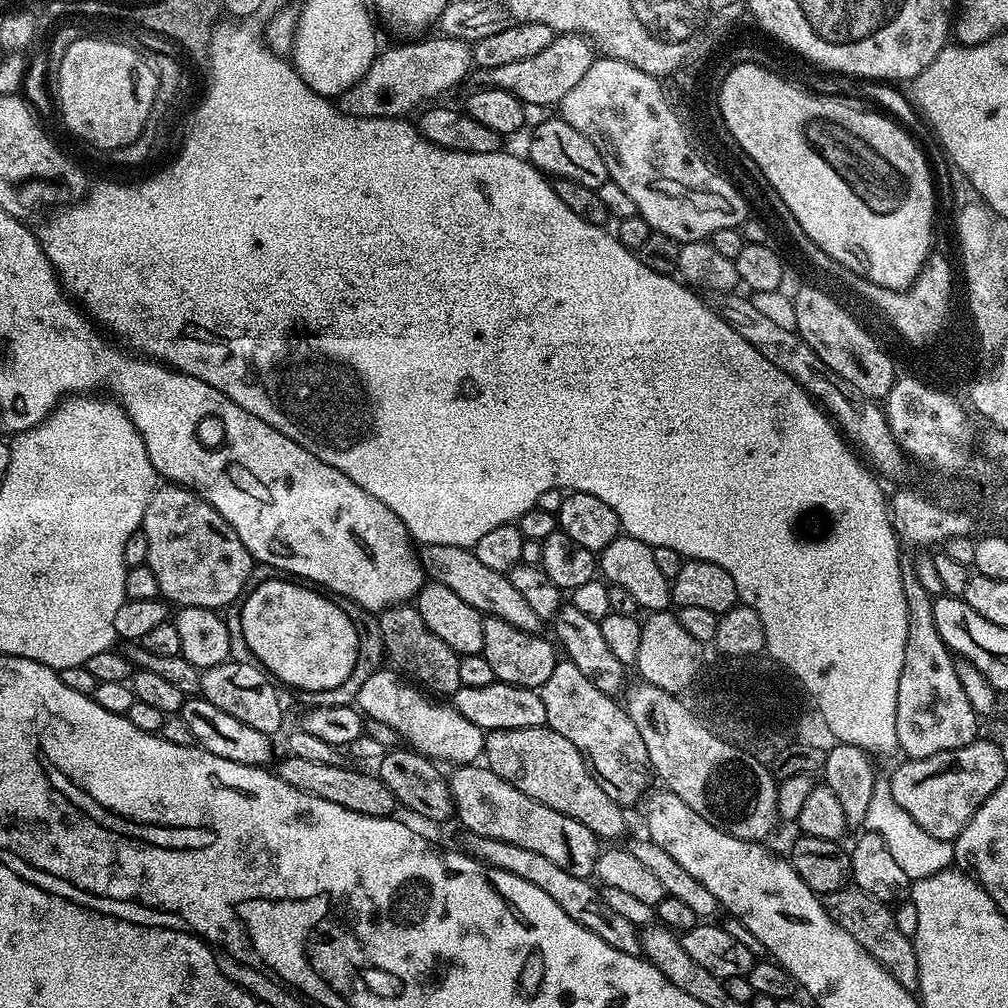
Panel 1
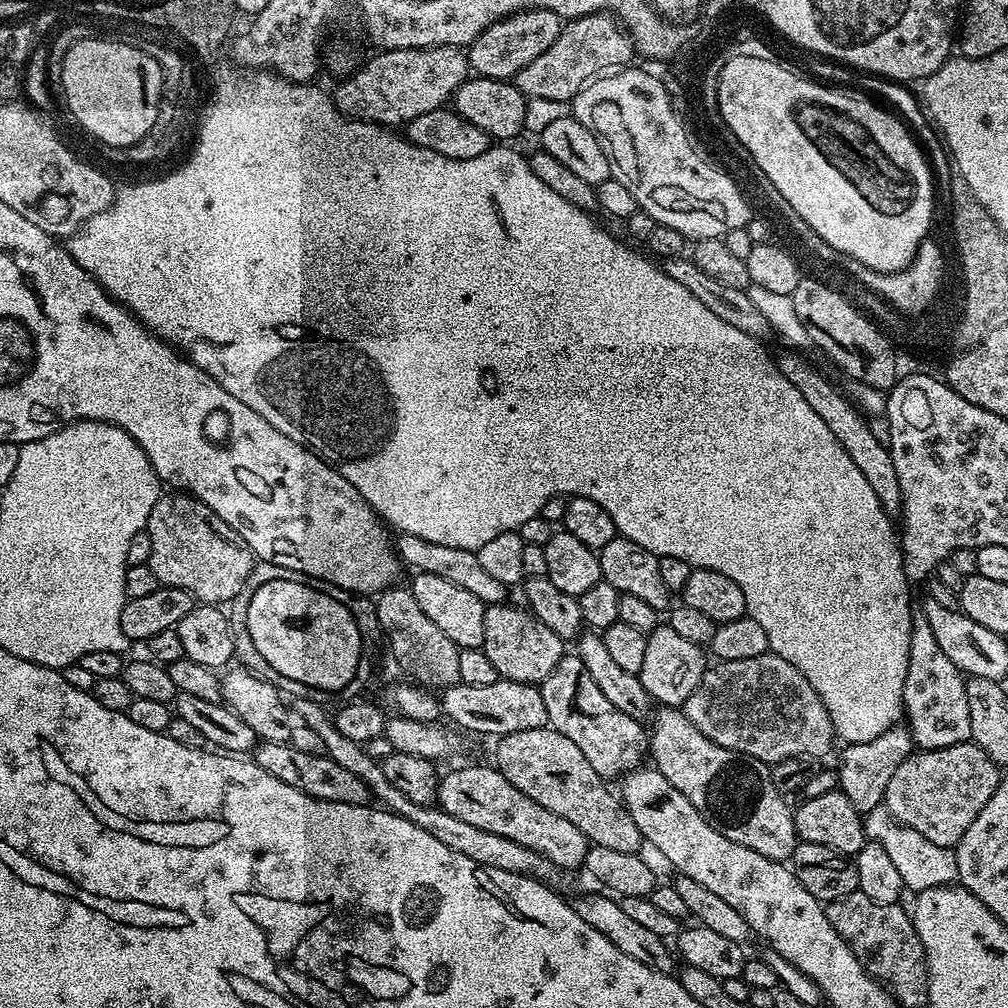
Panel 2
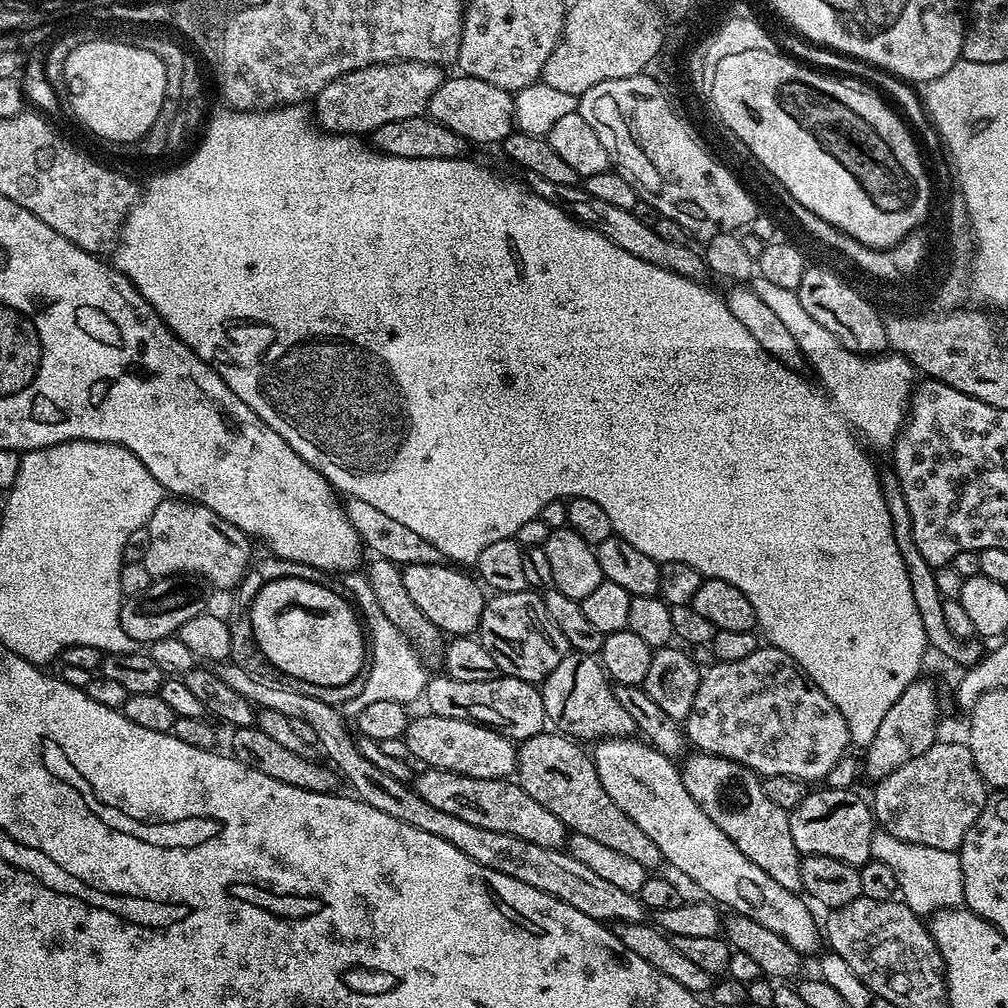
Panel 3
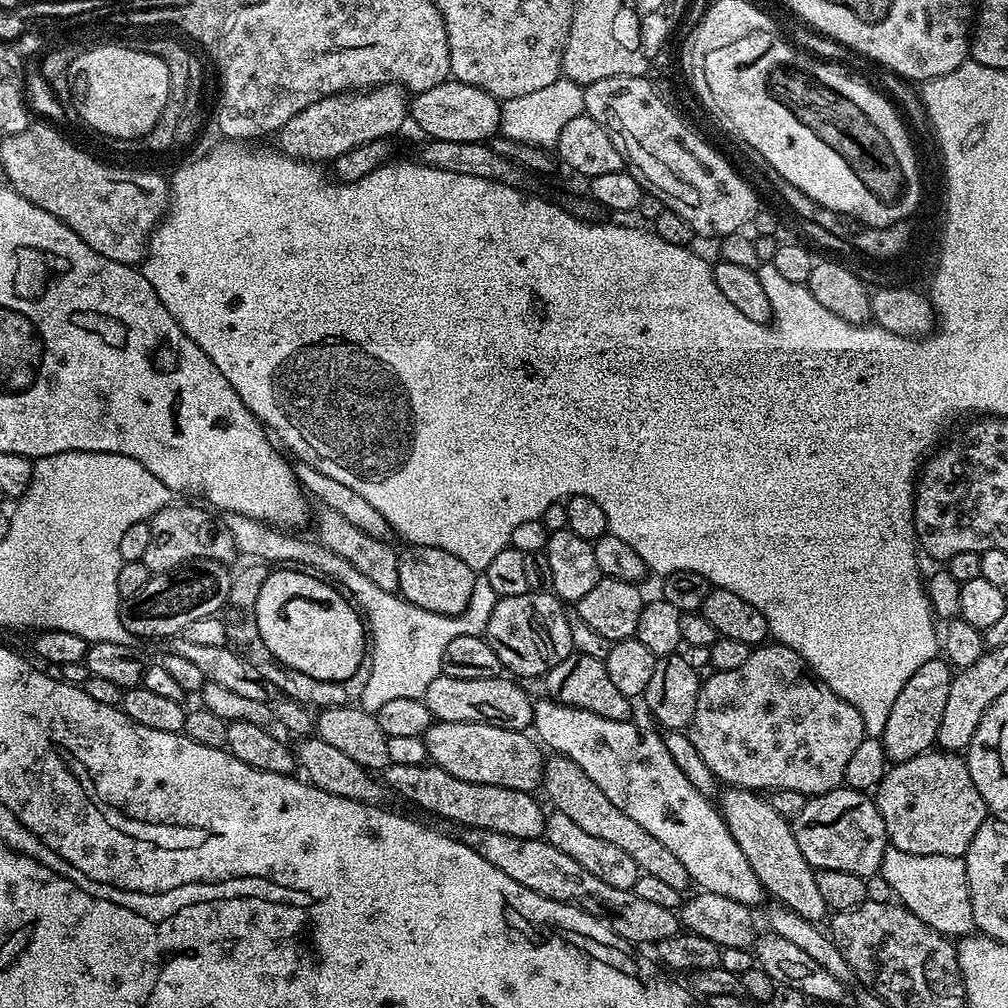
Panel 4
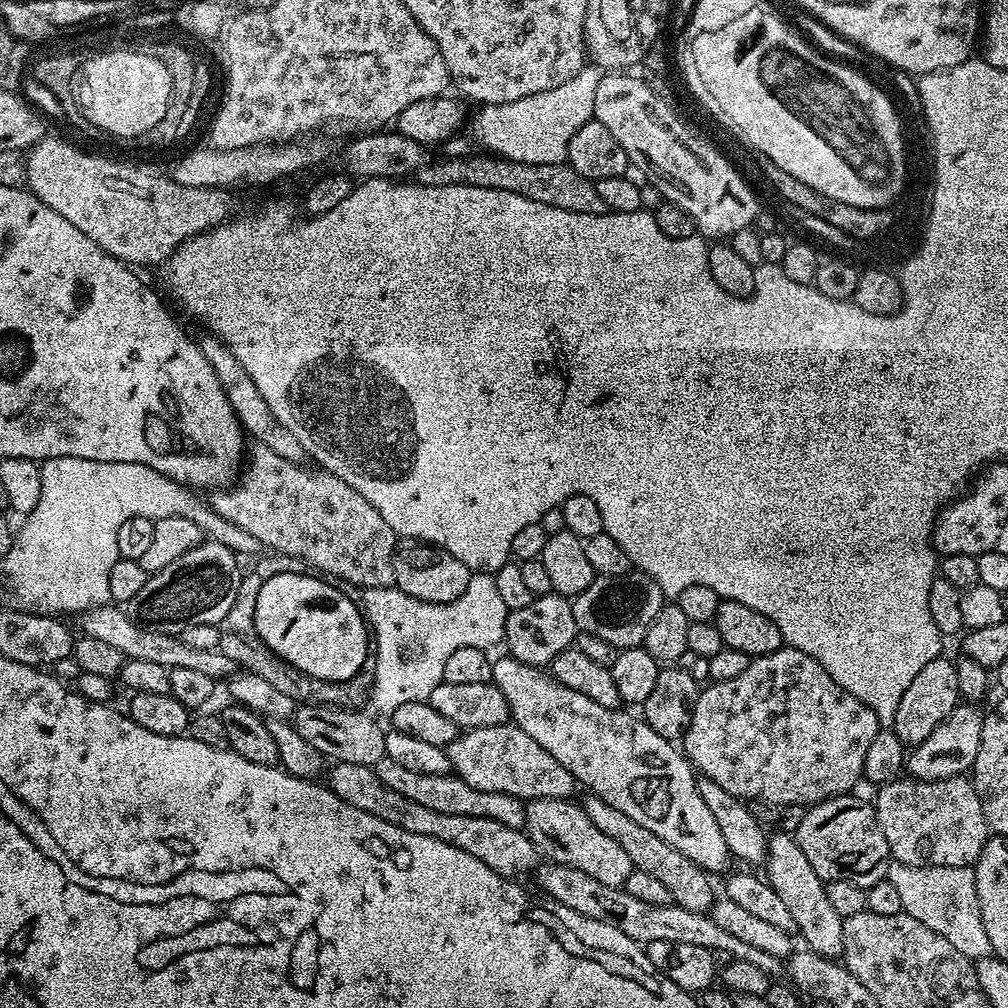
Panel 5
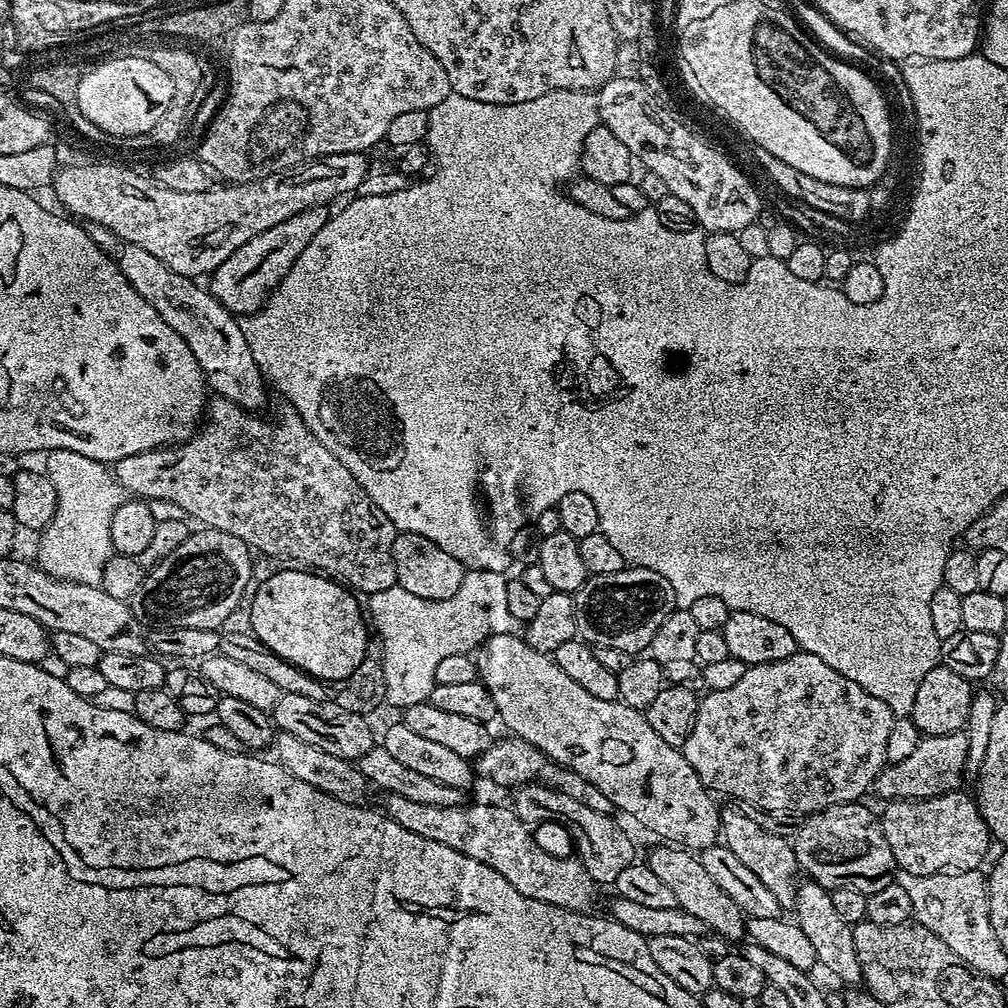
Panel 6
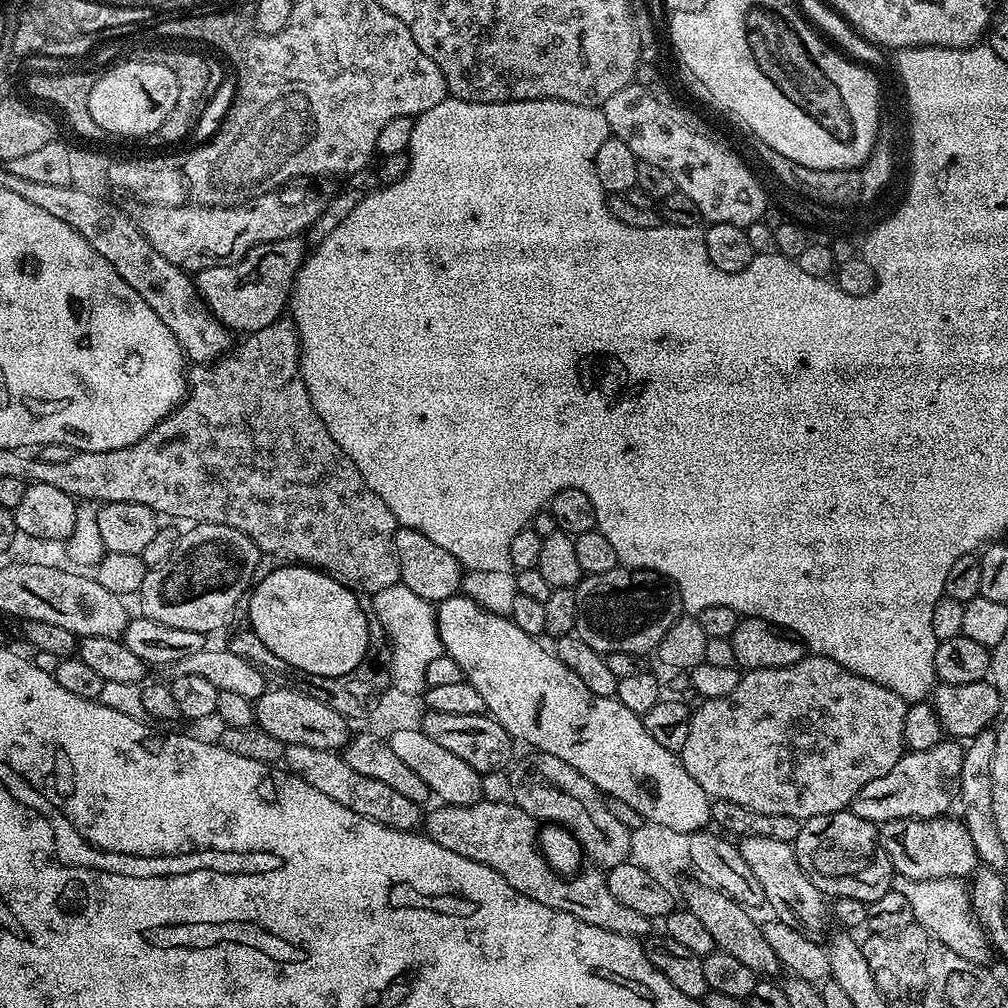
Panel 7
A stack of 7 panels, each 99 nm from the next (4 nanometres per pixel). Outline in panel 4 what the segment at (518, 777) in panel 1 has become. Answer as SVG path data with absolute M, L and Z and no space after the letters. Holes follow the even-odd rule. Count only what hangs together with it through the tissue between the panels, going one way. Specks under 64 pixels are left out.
M552 754L545 759L542 788L548 791L553 809L578 822L586 834L594 834L594 838L602 838L602 842L610 842L618 846L618 850L630 854L643 875L659 878L681 893L687 889L686 886L689 887L686 866L682 866L682 862L678 862L678 858L674 858L674 854L654 838L654 834L646 834L634 818L626 818L626 814L622 814L622 810L618 810L618 806L614 806L614 802L610 802L610 798L606 798L606 794L602 794L602 790L598 790L598 786L594 786L594 782L590 782L590 778L586 778L584 771L570 758Z

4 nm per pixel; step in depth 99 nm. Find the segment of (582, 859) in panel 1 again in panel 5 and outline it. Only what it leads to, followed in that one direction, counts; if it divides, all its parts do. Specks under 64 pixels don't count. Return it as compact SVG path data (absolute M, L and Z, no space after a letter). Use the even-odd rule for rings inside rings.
M384 756L375 766L378 778L390 786L390 790L398 790L398 794L406 794L413 802L426 806L429 810L438 810L438 814L466 814L470 818L494 818L511 828L520 828L524 822L524 804L515 796L507 796L501 792L479 792L474 786L467 784L462 777L455 774L417 774L414 770L406 770L406 766L398 766L394 758Z

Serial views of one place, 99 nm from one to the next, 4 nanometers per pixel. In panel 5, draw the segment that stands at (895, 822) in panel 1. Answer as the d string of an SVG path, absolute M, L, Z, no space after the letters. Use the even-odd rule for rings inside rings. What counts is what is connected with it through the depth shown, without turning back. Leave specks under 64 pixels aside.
M891 861L886 877L897 887L904 912L924 926L942 934L960 953L975 962L992 956L990 937L982 926L982 910L978 906L976 873L972 868L958 866L910 866L908 863Z

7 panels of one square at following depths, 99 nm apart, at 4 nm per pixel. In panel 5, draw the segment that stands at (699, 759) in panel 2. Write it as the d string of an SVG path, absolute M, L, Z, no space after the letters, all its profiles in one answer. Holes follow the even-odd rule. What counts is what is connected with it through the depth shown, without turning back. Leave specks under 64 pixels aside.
M776 832L767 839L767 852L764 859L765 877L768 884L785 903L786 910L793 918L797 933L802 936L811 951L823 956L838 958L842 952L843 917L831 905L825 894L825 883L806 859L800 847L787 833Z

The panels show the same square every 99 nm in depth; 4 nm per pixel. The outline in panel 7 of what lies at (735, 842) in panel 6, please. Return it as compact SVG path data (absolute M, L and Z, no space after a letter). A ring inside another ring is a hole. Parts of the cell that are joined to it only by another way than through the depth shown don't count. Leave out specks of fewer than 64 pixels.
M757 836L743 837L738 844L742 858L745 859L762 885L765 903L771 907L775 919L786 922L788 926L802 930L807 936L818 938L829 921L830 908L823 892L820 892L809 876L801 869L797 860L796 849L788 843L775 841L772 838Z

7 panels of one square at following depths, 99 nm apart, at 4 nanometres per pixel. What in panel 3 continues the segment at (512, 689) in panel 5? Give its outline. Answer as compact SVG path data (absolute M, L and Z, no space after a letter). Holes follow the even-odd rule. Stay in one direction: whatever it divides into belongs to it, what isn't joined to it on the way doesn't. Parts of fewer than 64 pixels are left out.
M604 738L597 744L600 745L597 746L596 752L591 753L592 763L598 770L598 778L606 794L610 794L610 798L614 798L614 802L634 821L638 830L642 830L642 834L647 834L650 842L658 846L661 857L667 863L669 860L682 875L689 876L705 892L701 893L709 901L725 909L732 908L728 910L735 915L754 918L754 922L766 926L766 930L774 930L778 938L786 938L786 942L790 942L790 946L794 946L794 950L801 954L808 954L822 944L822 932L818 927L818 920L816 924L811 910L808 909L809 901L803 895L784 889L774 878L766 874L765 870L760 869L738 850L738 846L706 816L699 808L698 802L687 792L681 780L681 769L675 768L672 765L675 763L669 757L663 756L651 744L640 738Z

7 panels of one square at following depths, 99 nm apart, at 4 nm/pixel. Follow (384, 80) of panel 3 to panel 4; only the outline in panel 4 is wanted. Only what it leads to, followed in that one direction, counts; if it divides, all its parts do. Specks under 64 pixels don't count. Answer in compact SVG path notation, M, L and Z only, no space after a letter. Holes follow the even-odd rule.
M384 84L377 88L340 92L319 99L290 118L277 133L279 149L288 156L309 162L331 161L342 153L366 142L391 137L407 123L410 104L399 85Z

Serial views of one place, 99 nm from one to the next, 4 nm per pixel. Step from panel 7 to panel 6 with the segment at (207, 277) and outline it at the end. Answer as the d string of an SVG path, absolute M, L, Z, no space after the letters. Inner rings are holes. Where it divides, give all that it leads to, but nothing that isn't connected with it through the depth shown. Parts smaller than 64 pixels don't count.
M319 204L302 210L302 214L294 214L294 218L286 218L286 222L278 222L278 226L270 226L270 230L262 230L254 238L247 240L222 266L218 266L210 274L206 287L214 299L222 302L226 310L230 310L237 317L243 318L252 315L272 295L272 291L286 278L290 266L298 260L298 254L310 246L310 238L326 226L330 215L329 205Z

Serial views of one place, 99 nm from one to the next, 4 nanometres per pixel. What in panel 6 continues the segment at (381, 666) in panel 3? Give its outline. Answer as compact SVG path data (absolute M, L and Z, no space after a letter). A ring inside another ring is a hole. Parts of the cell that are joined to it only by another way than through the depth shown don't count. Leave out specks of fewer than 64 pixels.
M471 568L465 571L458 592L451 598L436 600L415 597L410 590L403 590L400 585L371 593L368 607L373 616L373 629L382 643L385 703L401 710L427 703L437 683L434 675L438 664L448 655L473 653L494 634L515 635L519 631L520 621L507 609L507 585L505 573Z

